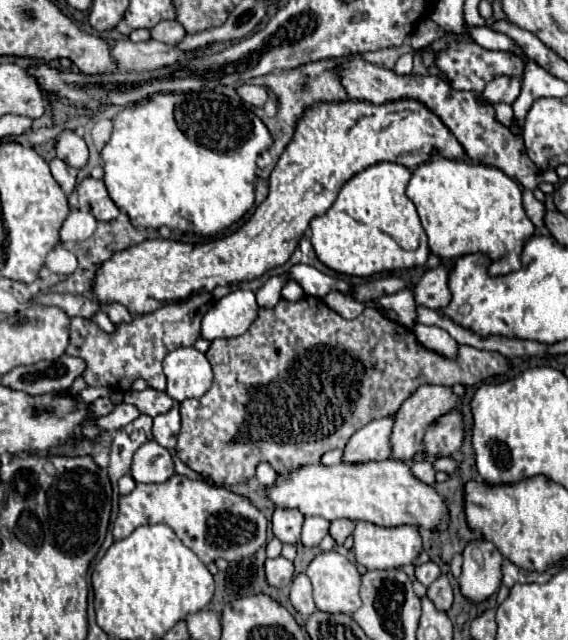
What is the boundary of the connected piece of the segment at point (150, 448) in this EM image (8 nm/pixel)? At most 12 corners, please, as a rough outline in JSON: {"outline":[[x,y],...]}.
{"outline":[[155,440],[133,456],[131,478],[161,484],[175,474],[169,450]]}

